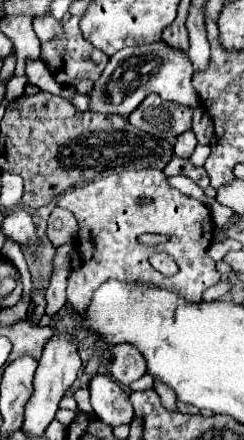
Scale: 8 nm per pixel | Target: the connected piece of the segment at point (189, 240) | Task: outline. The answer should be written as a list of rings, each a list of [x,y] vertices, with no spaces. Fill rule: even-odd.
[[[118,169],[106,174],[85,186],[74,186],[58,198],[58,206],[70,210],[78,224],[78,250],[82,256],[80,270],[74,270],[68,276],[68,302],[76,308],[78,314],[88,310],[92,294],[100,284],[110,278],[116,278],[124,284],[146,284],[152,288],[162,288],[178,292],[186,302],[200,302],[202,294],[220,282],[216,272],[216,262],[208,256],[208,246],[214,238],[214,222],[210,210],[194,200],[184,196],[180,190],[172,188],[166,182],[166,176],[160,170]],[[140,196],[150,196],[154,204],[138,206]],[[142,232],[160,232],[170,240],[156,248],[148,248],[136,242]],[[156,252],[164,252],[174,258],[178,264],[178,274],[166,278],[156,272],[148,258]]]

